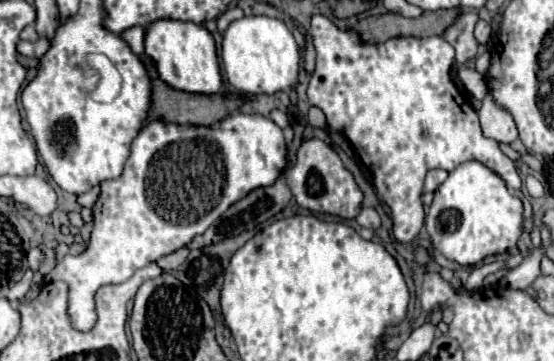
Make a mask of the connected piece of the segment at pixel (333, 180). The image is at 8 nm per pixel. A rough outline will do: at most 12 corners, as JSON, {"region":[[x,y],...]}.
{"region":[[302,143],[286,183],[308,211],[356,219],[364,195],[338,153]]}

